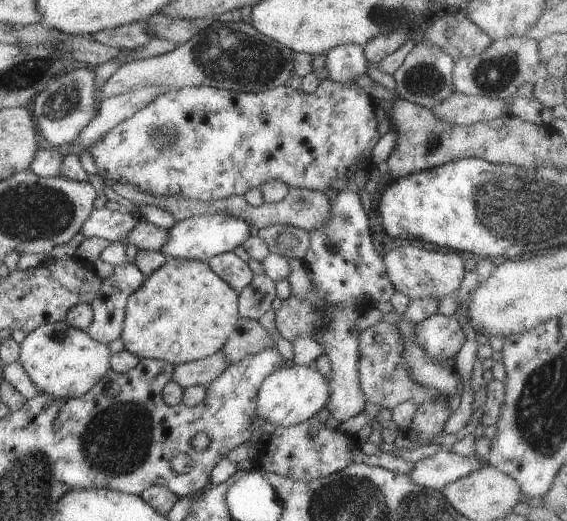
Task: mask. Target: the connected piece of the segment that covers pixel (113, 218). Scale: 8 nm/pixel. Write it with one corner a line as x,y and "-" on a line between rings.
104,207
93,209
78,231
83,238
97,238
114,243
128,234
138,223
132,214
122,215

